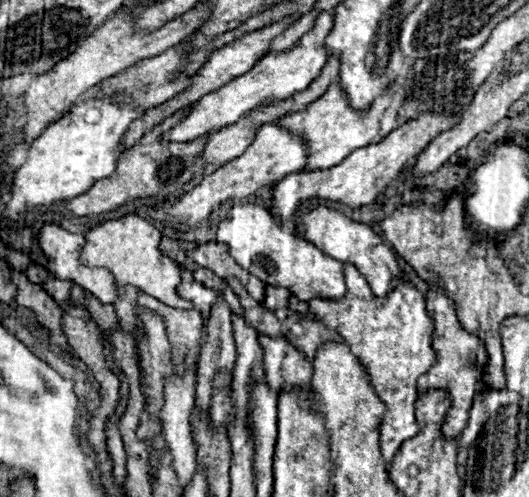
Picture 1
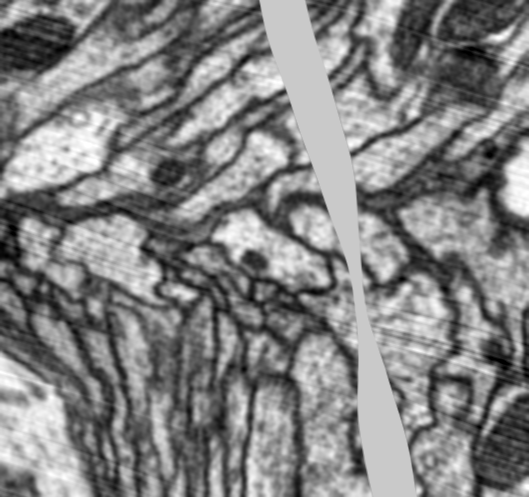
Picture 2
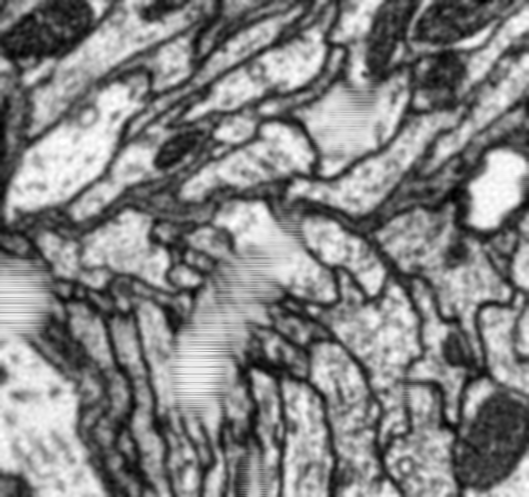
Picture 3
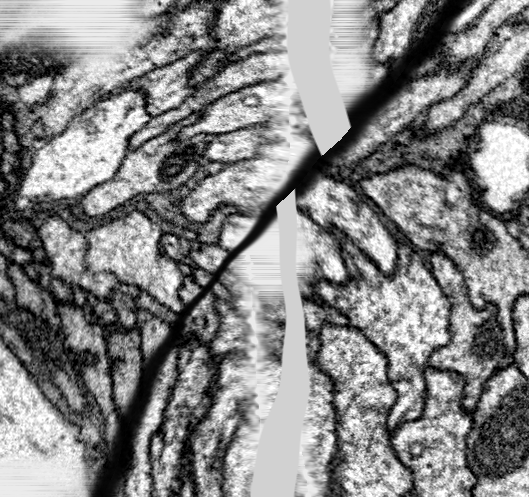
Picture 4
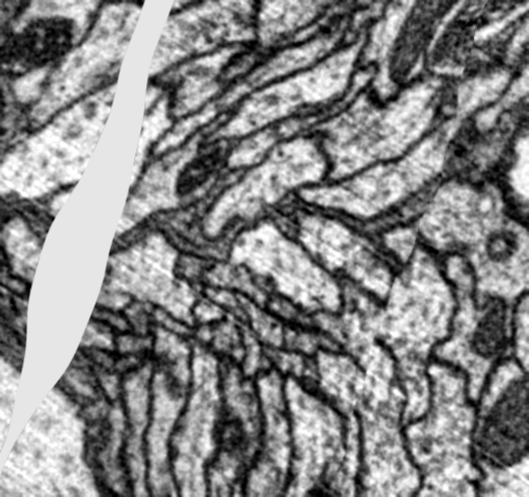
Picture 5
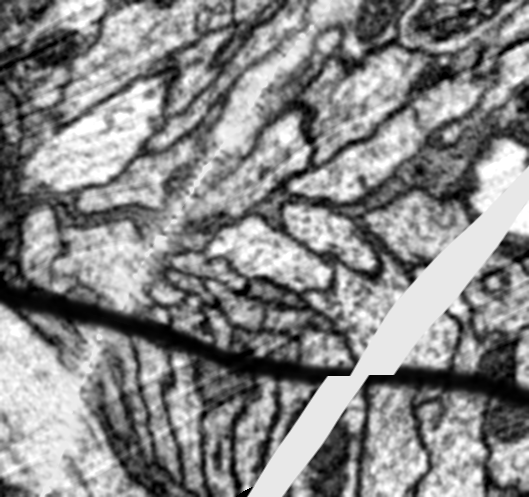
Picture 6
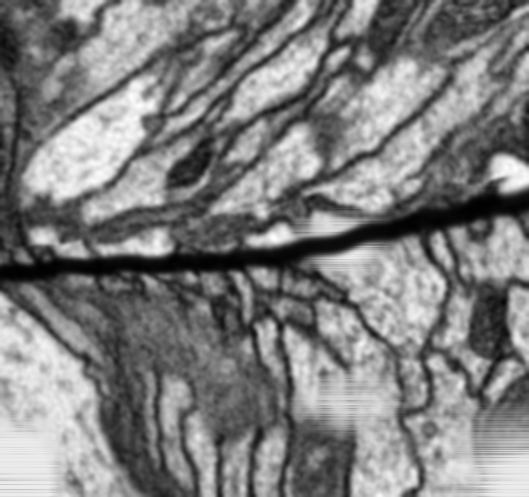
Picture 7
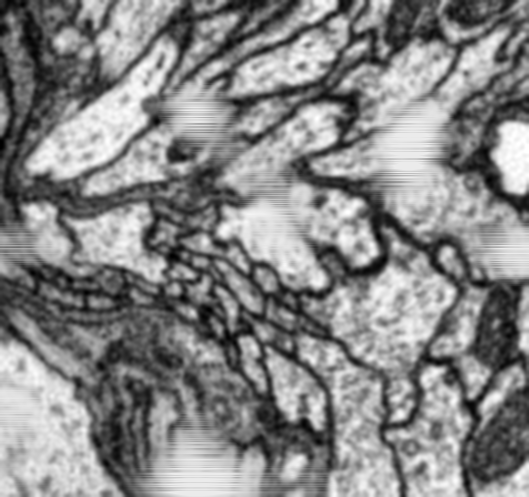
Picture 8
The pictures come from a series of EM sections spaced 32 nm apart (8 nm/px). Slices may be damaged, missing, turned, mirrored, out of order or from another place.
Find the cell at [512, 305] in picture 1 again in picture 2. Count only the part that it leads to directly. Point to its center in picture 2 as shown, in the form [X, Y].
[461, 231]

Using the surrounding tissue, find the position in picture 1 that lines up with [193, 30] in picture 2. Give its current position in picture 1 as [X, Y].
[215, 21]

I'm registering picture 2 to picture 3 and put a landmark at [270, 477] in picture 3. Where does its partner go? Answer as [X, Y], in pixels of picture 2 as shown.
[232, 481]

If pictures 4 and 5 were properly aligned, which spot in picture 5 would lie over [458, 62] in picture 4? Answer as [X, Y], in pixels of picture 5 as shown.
[490, 73]

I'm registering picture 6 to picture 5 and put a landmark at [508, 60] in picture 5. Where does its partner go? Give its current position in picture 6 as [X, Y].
[473, 78]

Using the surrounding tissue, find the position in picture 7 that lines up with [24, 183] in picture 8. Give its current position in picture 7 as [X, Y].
[26, 201]

